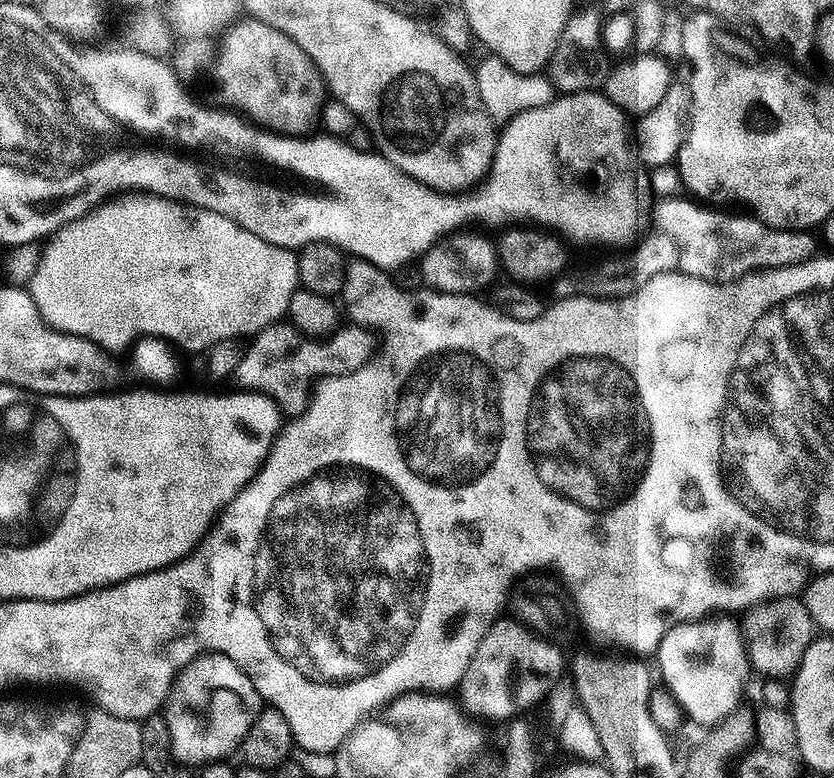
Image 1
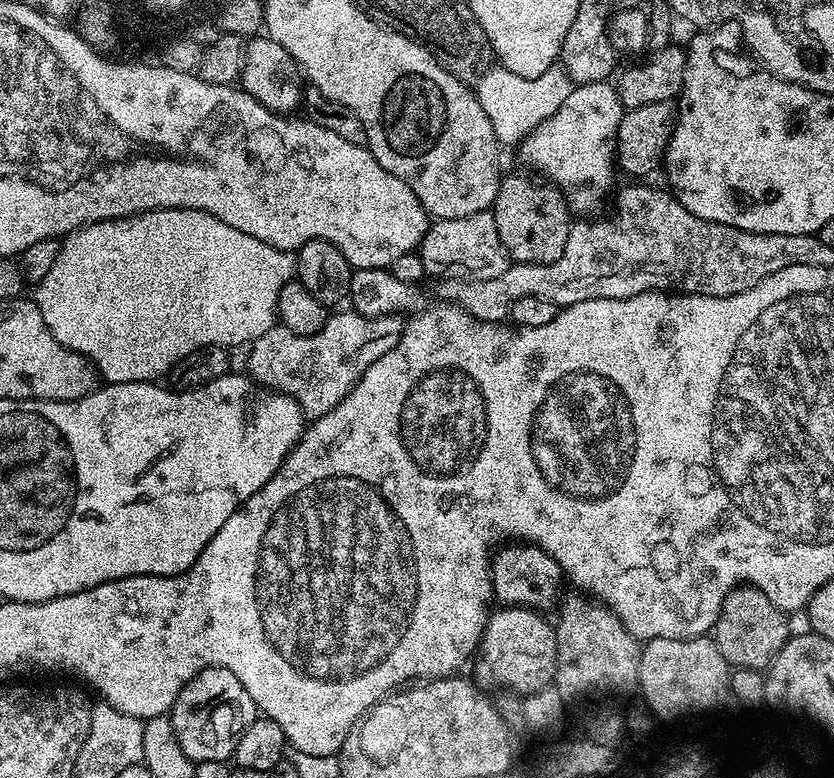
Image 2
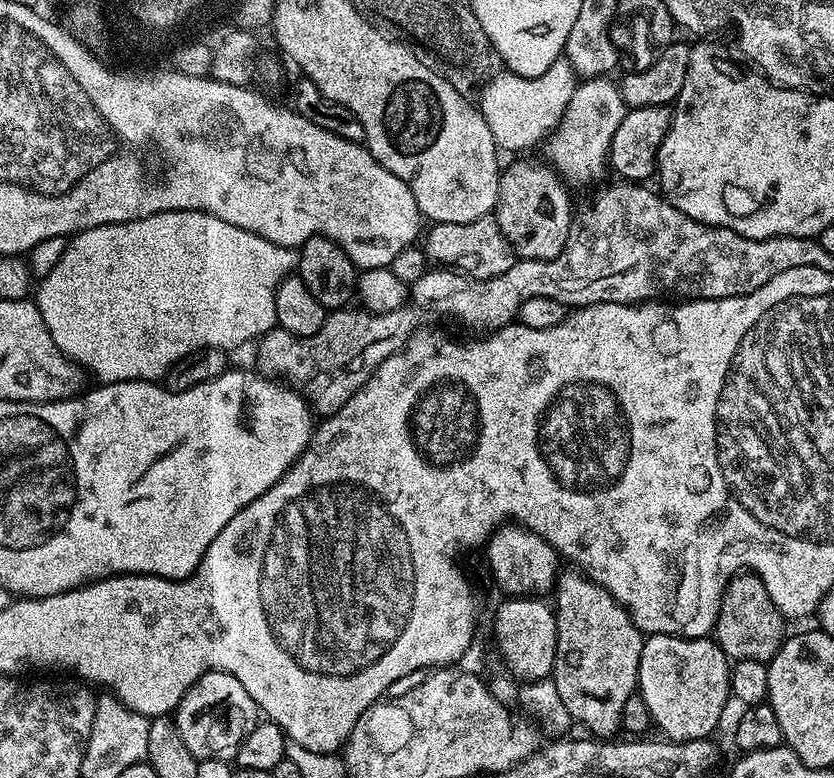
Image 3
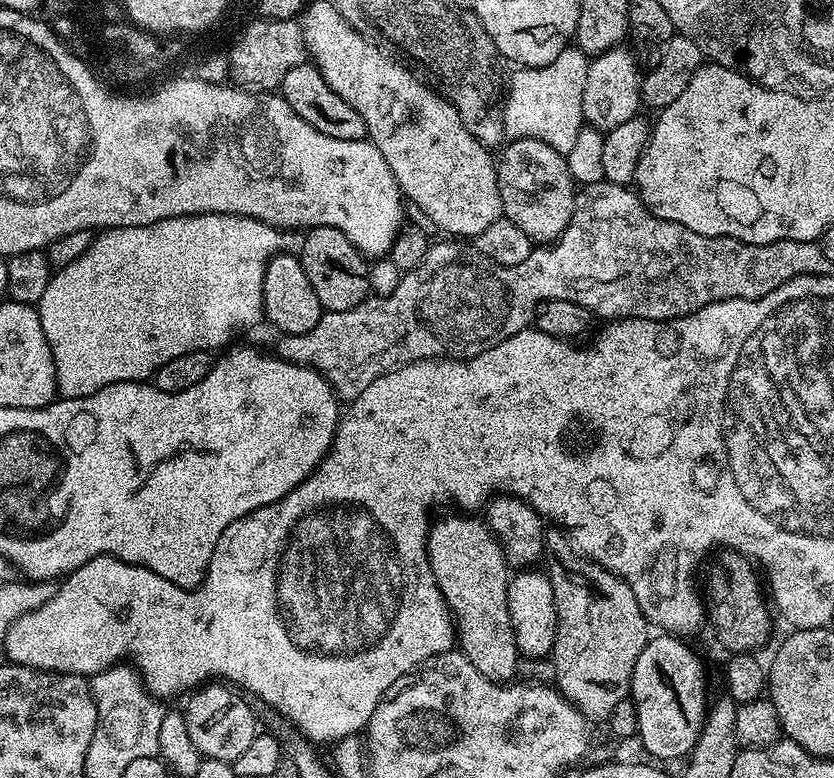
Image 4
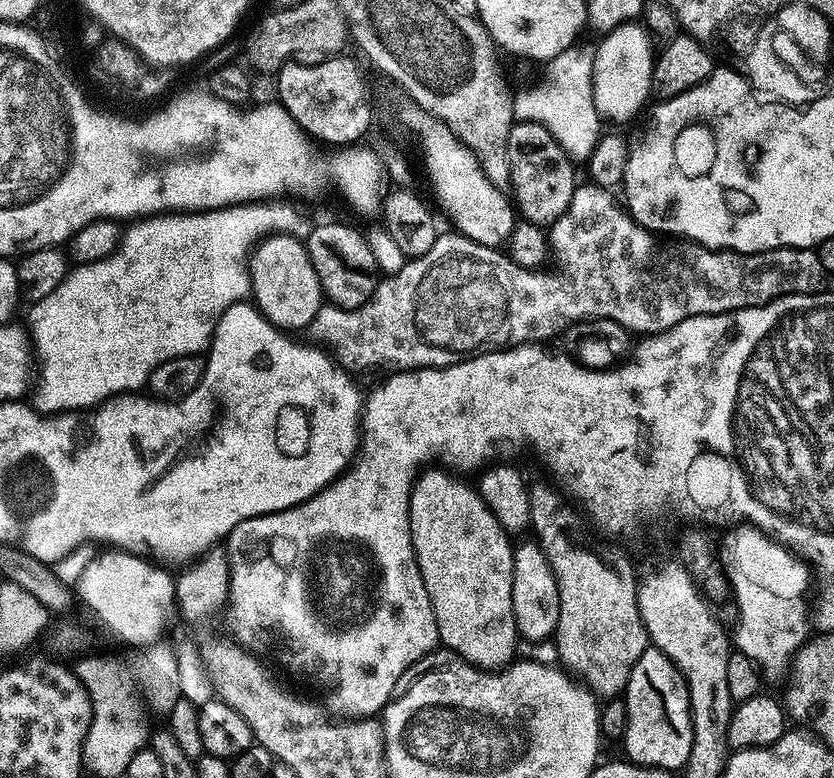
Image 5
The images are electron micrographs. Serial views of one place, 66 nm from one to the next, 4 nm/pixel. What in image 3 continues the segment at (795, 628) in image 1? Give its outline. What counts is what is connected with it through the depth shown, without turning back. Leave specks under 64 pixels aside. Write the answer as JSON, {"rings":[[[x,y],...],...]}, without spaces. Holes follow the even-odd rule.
{"rings":[[[740,574],[725,586],[720,596],[720,609],[714,629],[714,639],[725,656],[733,661],[754,659],[767,662],[775,656],[786,639],[784,627],[784,617],[774,606],[770,594],[766,594],[766,586],[759,579]]]}

